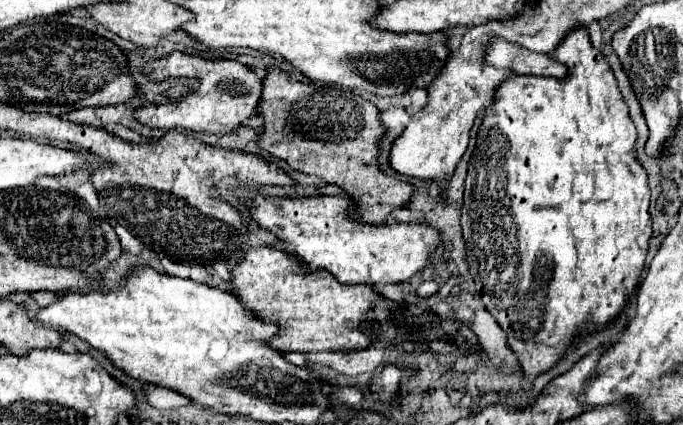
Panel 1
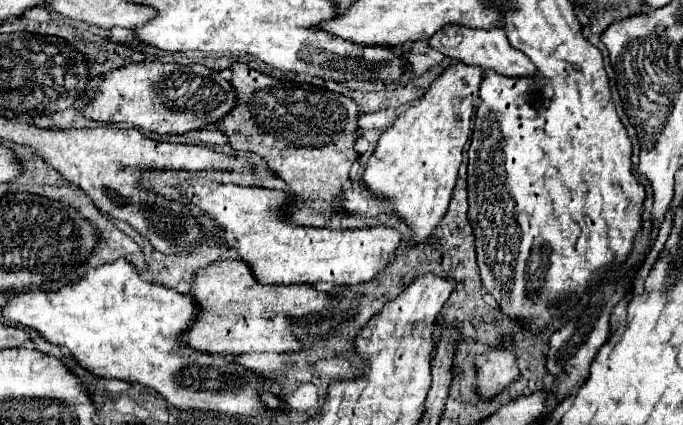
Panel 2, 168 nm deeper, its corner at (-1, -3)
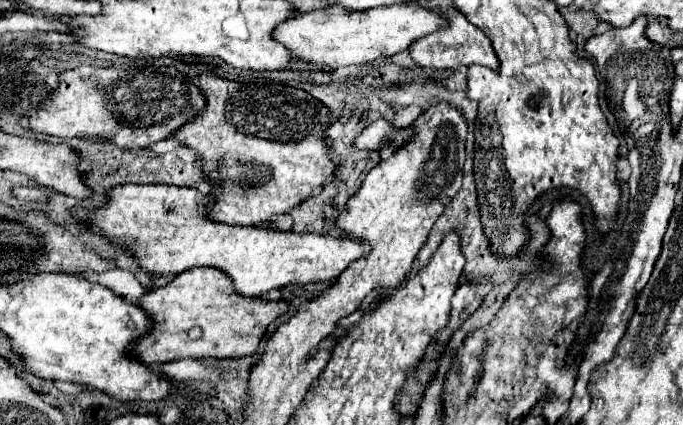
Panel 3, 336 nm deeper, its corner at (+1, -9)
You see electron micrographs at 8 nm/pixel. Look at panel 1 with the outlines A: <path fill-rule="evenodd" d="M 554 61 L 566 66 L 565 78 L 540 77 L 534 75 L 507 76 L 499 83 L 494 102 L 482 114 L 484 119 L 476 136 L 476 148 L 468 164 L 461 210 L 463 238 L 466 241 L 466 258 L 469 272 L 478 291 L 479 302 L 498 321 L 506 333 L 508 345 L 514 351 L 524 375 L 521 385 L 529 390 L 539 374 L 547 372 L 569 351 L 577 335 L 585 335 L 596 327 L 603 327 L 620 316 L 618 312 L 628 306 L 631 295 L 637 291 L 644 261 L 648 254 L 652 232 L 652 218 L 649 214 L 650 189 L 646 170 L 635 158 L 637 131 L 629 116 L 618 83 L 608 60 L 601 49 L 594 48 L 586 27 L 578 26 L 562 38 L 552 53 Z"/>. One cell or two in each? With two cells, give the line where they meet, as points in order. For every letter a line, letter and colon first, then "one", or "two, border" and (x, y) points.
A: one

